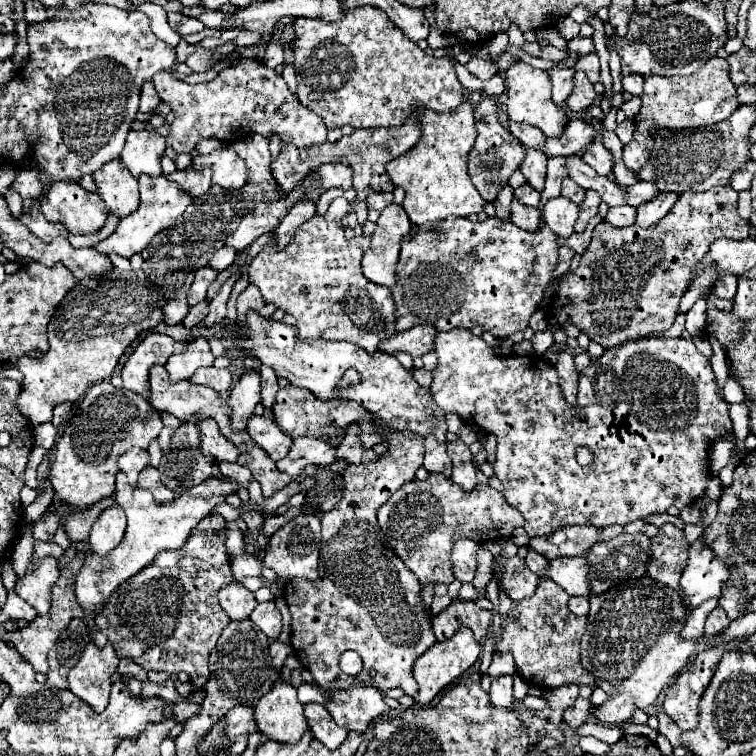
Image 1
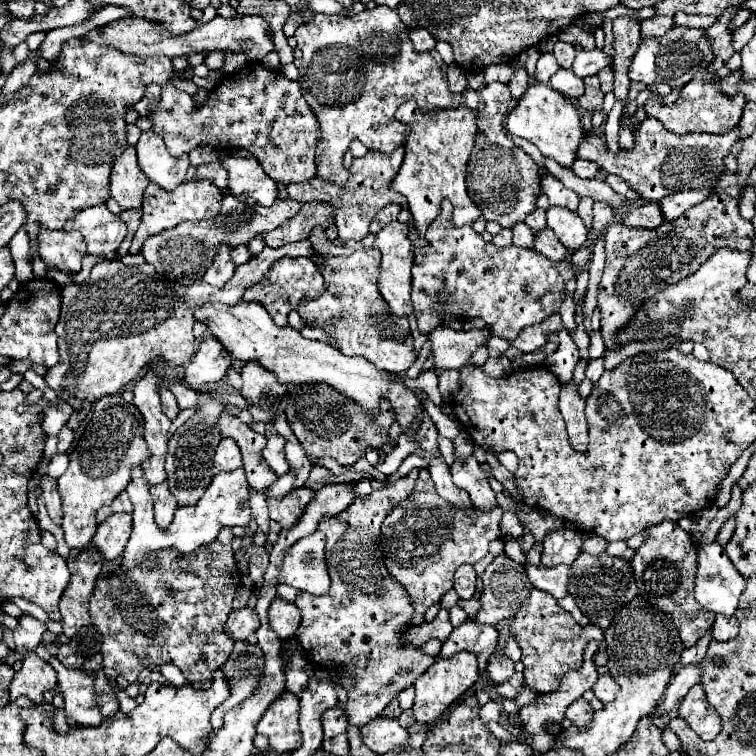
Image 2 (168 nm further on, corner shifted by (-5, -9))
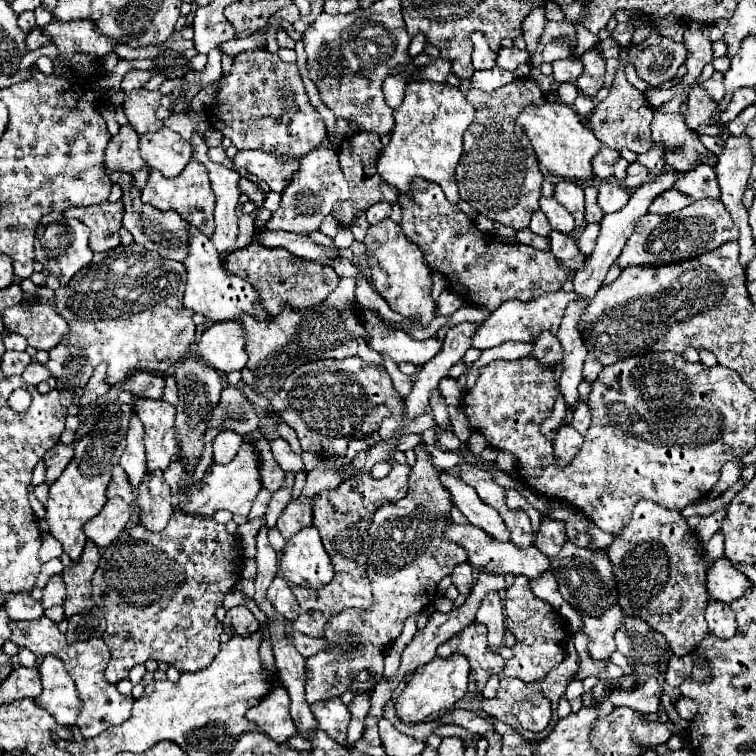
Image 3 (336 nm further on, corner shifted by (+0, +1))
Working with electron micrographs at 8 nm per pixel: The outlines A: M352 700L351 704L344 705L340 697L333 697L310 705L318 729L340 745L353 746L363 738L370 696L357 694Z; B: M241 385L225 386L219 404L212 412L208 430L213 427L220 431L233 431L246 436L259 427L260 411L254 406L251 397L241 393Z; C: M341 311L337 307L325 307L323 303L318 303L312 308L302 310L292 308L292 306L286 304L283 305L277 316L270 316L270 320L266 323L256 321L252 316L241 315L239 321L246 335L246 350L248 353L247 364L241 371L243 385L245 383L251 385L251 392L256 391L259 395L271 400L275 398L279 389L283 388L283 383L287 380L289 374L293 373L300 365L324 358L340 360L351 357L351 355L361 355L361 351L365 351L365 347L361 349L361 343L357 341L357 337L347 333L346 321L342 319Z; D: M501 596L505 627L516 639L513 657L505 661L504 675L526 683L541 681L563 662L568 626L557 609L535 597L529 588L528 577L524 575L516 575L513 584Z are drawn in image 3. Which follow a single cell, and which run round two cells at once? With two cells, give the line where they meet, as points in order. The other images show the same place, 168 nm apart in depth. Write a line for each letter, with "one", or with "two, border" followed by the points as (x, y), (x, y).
A: two, border (348, 705), (350, 719), (345, 734), (347, 743)
B: one
C: one
D: one

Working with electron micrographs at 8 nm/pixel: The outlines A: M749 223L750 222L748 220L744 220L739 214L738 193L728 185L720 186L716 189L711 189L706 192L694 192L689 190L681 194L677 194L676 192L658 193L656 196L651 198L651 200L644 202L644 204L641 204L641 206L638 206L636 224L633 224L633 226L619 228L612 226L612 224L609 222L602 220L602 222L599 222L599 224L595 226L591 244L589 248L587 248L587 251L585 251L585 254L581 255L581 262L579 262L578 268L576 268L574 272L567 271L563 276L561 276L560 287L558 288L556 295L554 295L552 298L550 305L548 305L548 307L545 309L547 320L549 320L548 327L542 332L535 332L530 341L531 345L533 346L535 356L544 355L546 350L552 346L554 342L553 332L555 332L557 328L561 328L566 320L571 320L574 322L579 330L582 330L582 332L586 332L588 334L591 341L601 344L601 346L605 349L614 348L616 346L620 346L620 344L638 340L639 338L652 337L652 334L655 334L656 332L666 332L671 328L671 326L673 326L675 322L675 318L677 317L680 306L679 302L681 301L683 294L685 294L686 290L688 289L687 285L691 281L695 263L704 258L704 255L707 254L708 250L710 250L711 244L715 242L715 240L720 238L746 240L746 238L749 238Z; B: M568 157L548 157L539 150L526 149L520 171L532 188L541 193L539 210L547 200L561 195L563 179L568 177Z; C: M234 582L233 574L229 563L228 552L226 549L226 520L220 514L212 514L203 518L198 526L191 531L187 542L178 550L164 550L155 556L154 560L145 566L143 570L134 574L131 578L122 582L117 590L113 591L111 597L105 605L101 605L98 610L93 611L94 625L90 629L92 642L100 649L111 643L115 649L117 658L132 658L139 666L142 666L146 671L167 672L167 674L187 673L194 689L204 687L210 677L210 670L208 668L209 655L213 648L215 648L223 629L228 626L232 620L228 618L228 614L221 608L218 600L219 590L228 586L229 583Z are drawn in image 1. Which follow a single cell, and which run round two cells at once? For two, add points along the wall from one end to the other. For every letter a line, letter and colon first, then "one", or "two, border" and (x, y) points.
A: two, border (680, 194), (668, 211), (652, 225), (642, 226), (636, 223)
B: two, border (548, 157), (545, 181), (541, 192)
C: one

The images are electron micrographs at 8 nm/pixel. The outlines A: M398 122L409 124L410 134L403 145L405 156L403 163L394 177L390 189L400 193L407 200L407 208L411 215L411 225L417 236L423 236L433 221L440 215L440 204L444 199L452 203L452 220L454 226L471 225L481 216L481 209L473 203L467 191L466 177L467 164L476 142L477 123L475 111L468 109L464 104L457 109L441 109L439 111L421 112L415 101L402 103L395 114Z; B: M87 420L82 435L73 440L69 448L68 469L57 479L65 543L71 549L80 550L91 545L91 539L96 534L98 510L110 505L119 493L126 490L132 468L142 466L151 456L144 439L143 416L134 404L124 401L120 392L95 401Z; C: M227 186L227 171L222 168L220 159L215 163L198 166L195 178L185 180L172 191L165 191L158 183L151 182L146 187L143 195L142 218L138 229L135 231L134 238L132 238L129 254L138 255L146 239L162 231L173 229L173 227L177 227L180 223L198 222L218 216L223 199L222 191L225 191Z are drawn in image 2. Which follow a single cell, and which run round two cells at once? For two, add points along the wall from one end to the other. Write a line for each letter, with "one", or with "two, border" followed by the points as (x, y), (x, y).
A: one
B: one
C: two, border (195, 178), (207, 178), (221, 191)

